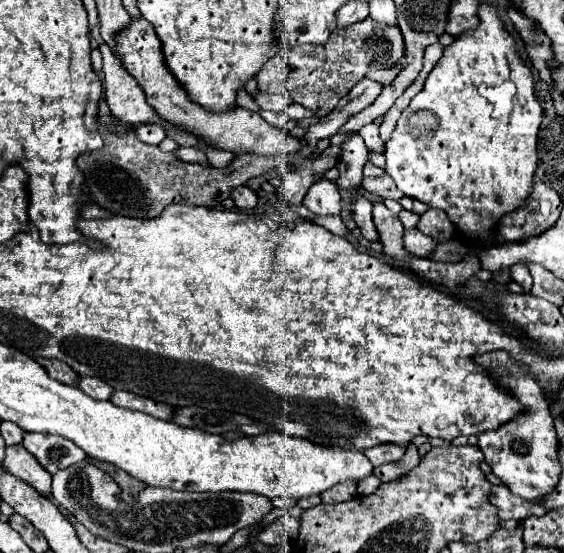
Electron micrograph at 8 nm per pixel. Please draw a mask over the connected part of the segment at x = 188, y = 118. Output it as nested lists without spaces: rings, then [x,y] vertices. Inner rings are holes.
[[[132,18],[132,22],[116,34],[114,54],[120,58],[122,66],[128,74],[132,74],[146,94],[146,102],[168,122],[176,122],[176,126],[184,126],[208,142],[216,142],[222,150],[240,154],[240,152],[256,152],[256,154],[282,154],[282,152],[296,152],[302,148],[298,138],[284,136],[282,130],[270,126],[262,120],[260,114],[254,114],[246,108],[236,108],[230,112],[208,112],[202,106],[196,106],[188,100],[184,88],[170,76],[170,70],[164,64],[162,44],[154,32],[154,26],[144,18]]]

